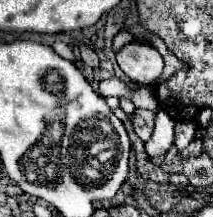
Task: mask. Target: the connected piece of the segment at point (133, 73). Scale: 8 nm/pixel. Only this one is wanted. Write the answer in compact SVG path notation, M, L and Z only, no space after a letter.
M130 42L116 52L116 62L122 72L140 86L156 86L158 76L162 74L164 60L160 52L148 42Z

